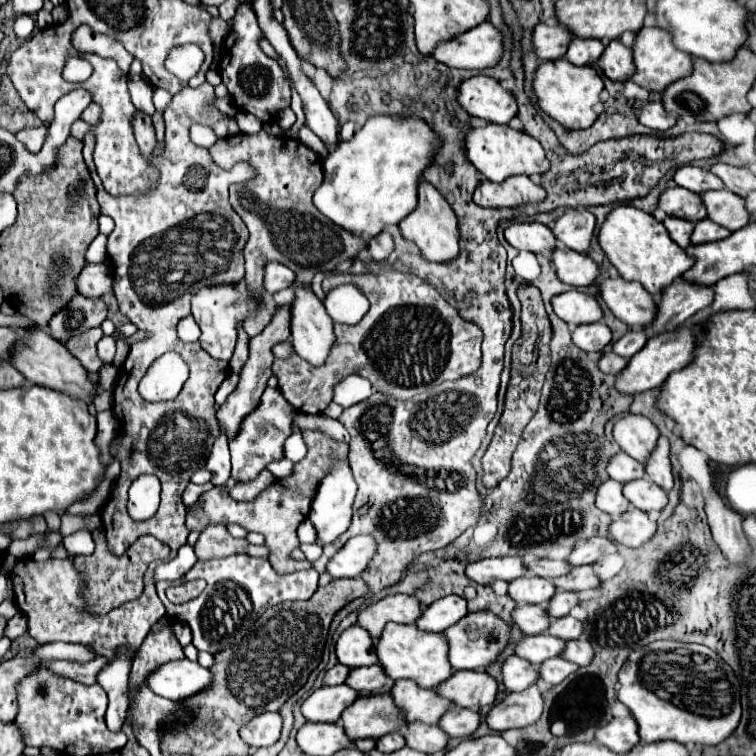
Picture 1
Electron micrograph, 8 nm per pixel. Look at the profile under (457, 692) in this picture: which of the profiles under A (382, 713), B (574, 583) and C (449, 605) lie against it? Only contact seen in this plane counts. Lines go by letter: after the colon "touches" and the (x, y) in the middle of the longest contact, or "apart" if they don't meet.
A: apart
B: apart
C: apart

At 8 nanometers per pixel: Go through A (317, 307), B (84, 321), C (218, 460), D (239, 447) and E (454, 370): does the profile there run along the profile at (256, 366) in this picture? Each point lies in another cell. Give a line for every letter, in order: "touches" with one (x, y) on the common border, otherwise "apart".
A: touches (289, 322)
B: apart
C: touches (225, 429)
D: touches (248, 413)
E: touches (270, 367)

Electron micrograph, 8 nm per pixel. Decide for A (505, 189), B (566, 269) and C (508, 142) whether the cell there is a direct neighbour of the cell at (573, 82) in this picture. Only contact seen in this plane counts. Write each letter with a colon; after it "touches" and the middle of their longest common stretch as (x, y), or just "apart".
A: apart
B: apart
C: apart

